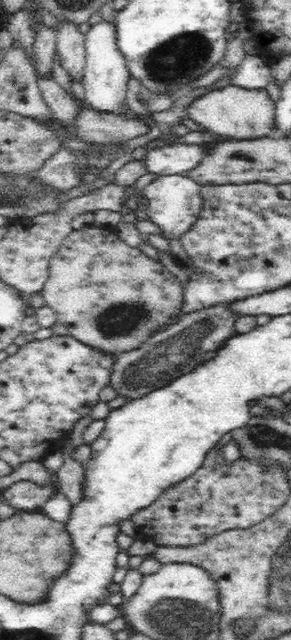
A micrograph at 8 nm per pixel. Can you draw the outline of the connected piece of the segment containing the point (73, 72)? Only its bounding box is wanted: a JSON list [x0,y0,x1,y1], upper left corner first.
[56,25,85,81]

